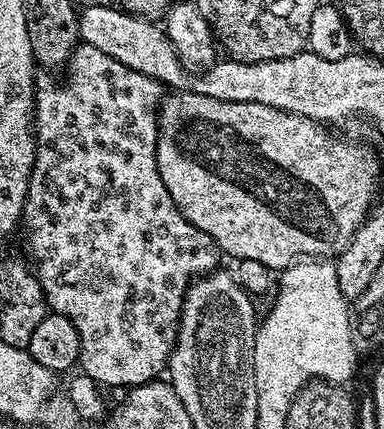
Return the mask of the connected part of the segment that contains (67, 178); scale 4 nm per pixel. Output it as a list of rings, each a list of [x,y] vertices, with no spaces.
[[[79,43],[78,47],[70,53],[69,60],[64,65],[64,73],[62,84],[58,80],[53,80],[53,75],[42,74],[34,81],[34,168],[30,172],[30,185],[26,191],[26,201],[22,207],[22,217],[20,219],[21,231],[26,231],[26,248],[39,260],[38,268],[36,267],[36,275],[38,281],[42,283],[42,293],[46,296],[46,307],[50,312],[59,312],[61,316],[66,316],[72,322],[72,326],[76,326],[76,330],[80,334],[80,352],[78,354],[78,364],[81,371],[88,378],[92,378],[94,383],[99,386],[107,384],[110,388],[122,388],[121,390],[129,390],[136,384],[146,384],[149,380],[157,380],[167,371],[170,363],[170,355],[174,349],[174,343],[178,337],[178,319],[182,316],[182,300],[186,296],[186,290],[190,287],[192,281],[203,275],[209,274],[219,267],[218,256],[220,257],[220,249],[217,242],[208,234],[204,234],[204,230],[200,230],[196,226],[192,226],[184,218],[184,214],[180,214],[180,210],[176,206],[176,202],[172,202],[172,194],[168,194],[168,186],[164,186],[164,182],[160,178],[160,170],[156,162],[156,146],[158,145],[158,109],[164,99],[164,85],[159,80],[148,78],[148,74],[140,74],[136,70],[132,70],[128,66],[124,66],[124,62],[116,62],[116,58],[108,58],[108,54],[96,50],[96,46],[91,44]]]

